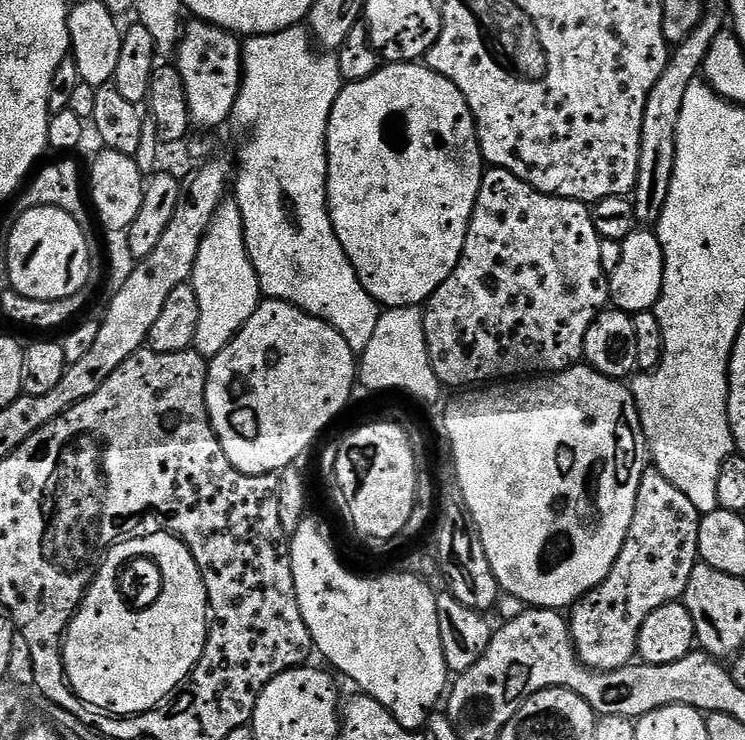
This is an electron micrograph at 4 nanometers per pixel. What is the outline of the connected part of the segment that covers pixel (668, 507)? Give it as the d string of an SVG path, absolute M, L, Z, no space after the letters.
M655 466L645 468L638 486L634 518L610 574L597 588L576 601L567 617L576 653L587 668L597 672L609 672L633 663L638 646L638 630L642 630L642 622L646 622L646 618L650 618L654 610L683 597L686 582L690 582L690 570L694 570L700 555L698 530L701 515L694 502L690 502L690 498L686 498L686 494L682 494L682 490L678 490L678 486L667 480Z

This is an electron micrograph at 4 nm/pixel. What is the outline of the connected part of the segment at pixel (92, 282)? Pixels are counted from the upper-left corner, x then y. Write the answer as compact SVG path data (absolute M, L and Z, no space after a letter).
M56 158L53 164L48 164L44 169L42 168L27 181L26 187L15 197L15 200L17 199L15 211L22 213L31 208L66 210L66 214L70 214L70 218L74 218L74 222L78 222L78 226L85 232L86 246L92 259L92 265L88 271L88 281L86 286L82 286L82 290L78 290L78 294L70 294L70 298L62 298L61 300L37 300L34 304L33 300L25 296L8 294L4 300L4 312L16 324L29 324L32 328L60 328L67 320L73 319L72 321L75 321L77 319L75 316L91 302L96 287L103 282L104 244L100 241L101 233L99 231L96 231L97 233L91 232L92 224L94 228L94 216L90 211L89 201L86 199L86 180L85 177L84 180L80 177L79 166L72 161L72 158Z

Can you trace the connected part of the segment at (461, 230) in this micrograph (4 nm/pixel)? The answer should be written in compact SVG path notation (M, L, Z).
M420 62L385 63L374 74L370 74L370 78L353 84L345 83L338 94L338 102L334 102L334 110L328 123L328 213L334 226L334 234L338 234L342 250L346 250L346 258L350 258L362 286L366 286L366 294L374 297L377 304L385 309L423 306L434 294L434 290L438 290L438 286L442 286L442 282L450 278L454 266L458 266L462 258L474 202L478 198L485 171L484 156L480 153L476 123L470 106L466 98L462 98L462 90L458 90L458 86L454 86L454 82L450 82L442 74L430 70Z

